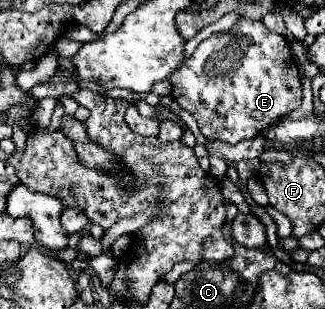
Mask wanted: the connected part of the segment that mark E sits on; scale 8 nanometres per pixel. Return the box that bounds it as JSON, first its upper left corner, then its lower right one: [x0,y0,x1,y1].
[169,18,303,144]

